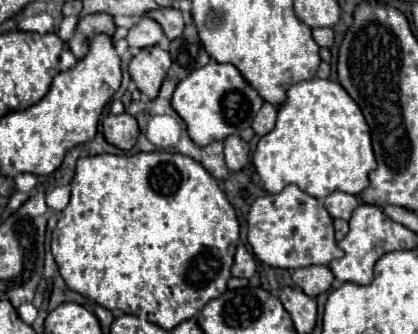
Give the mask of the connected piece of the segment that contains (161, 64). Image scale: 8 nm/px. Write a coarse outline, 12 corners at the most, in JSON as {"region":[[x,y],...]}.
{"region":[[161,47],[141,49],[129,63],[137,89],[155,99],[171,67]]}

